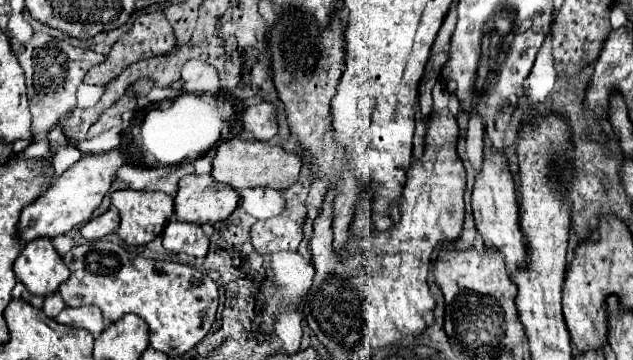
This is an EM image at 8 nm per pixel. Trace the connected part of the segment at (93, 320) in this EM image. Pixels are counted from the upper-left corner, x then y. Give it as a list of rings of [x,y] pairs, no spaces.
[[[79,306],[79,308],[63,308],[61,314],[55,318],[59,324],[65,326],[75,326],[75,328],[85,328],[89,330],[95,338],[105,330],[105,320],[99,308],[95,306]]]

